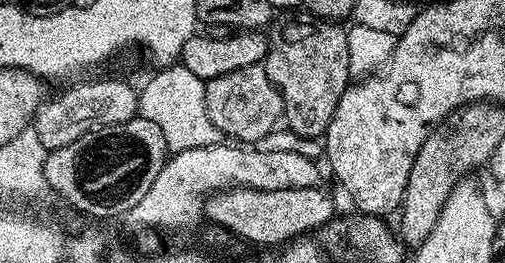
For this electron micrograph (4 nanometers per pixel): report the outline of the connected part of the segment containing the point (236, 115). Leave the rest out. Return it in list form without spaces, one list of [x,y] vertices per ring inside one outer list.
[[[262,65],[228,71],[216,79],[205,82],[205,103],[209,119],[227,138],[238,143],[262,143],[284,117],[282,96]]]

